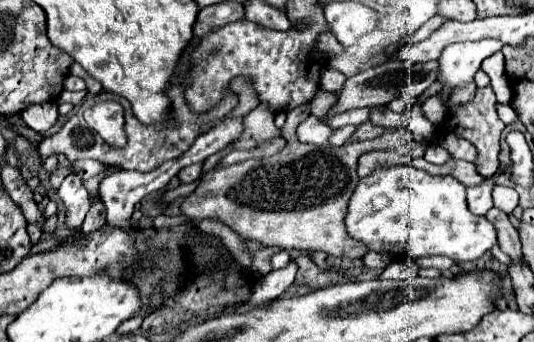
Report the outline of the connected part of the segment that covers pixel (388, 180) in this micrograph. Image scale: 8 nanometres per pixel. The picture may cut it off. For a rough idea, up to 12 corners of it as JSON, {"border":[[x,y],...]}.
{"border":[[410,165],[356,185],[346,231],[378,253],[482,257],[464,185]]}

